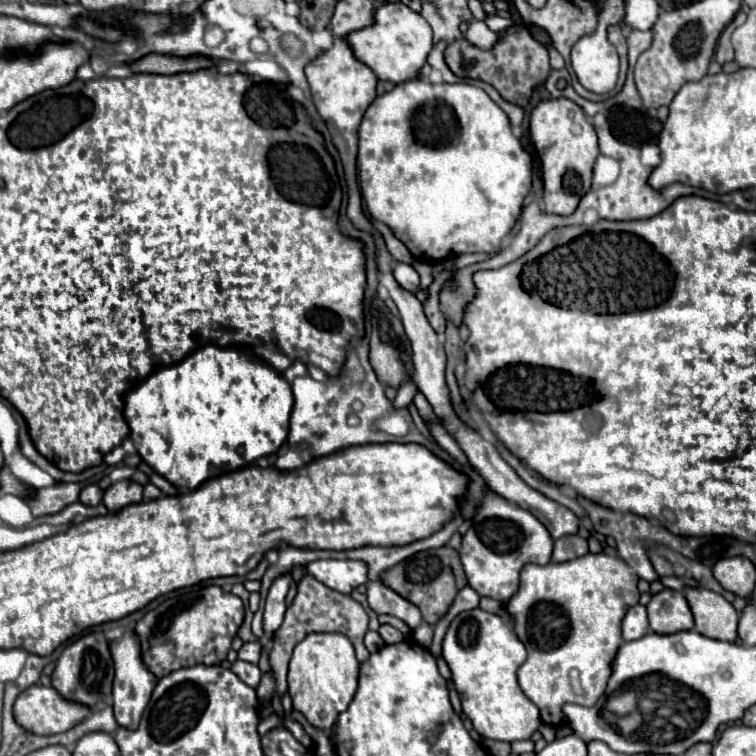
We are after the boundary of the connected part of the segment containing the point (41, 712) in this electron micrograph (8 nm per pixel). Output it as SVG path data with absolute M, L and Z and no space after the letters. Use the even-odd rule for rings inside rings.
M31 685L17 697L13 715L15 721L29 733L55 735L69 731L77 725L77 721L83 721L89 715L89 709L61 701L53 687Z

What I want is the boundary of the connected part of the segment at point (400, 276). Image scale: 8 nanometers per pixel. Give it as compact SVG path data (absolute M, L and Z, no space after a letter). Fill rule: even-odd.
M395 263L393 275L397 279L397 283L409 291L417 291L419 289L419 273L413 269L413 265L409 263Z

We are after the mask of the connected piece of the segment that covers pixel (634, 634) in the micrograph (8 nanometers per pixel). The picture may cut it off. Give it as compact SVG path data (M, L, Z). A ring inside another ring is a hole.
M635 605L627 611L627 615L623 617L623 641L633 641L643 637L649 631L649 623L647 623L647 611L643 605Z

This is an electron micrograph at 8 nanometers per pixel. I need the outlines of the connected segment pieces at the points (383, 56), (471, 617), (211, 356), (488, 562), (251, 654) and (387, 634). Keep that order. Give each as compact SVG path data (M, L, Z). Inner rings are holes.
M387 3L377 11L377 21L369 29L349 35L349 43L355 57L369 65L381 81L403 83L421 75L421 67L433 47L433 35L429 23L419 13L413 13L403 3Z
M471 609L459 613L443 639L443 659L447 661L455 689L461 697L463 713L471 719L473 729L497 741L529 739L541 725L539 709L525 697L517 681L517 669L525 663L527 651L513 633L511 625L505 625L499 615L483 609Z
M209 343L183 357L179 363L157 369L143 383L133 387L123 401L123 415L141 459L177 489L193 491L209 479L249 467L255 459L275 453L287 439L295 399L285 377L251 351Z
M485 489L485 497L477 515L473 517L473 525L463 535L459 555L469 579L469 587L473 587L481 597L493 597L505 603L517 591L521 567L527 563L547 565L551 561L551 551L553 539L537 517L505 501L491 489ZM469 533L475 533L477 541L471 539Z
M257 641L255 643L243 643L243 647L239 649L239 659L249 661L249 663L257 663L259 653L261 653L261 645Z
M381 625L381 627L379 627L379 635L383 637L385 643L399 643L399 641L403 641L401 631L397 631L397 629L391 627L391 625Z

